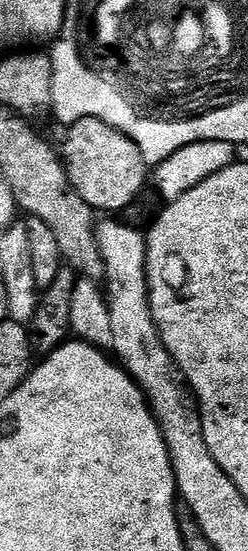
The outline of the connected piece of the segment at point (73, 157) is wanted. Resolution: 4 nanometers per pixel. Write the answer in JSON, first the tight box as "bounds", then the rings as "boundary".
{"bounds":[60,118,148,214],"boundary":[[[96,118],[78,120],[65,132],[66,145],[60,148],[60,155],[76,194],[80,194],[95,213],[118,214],[114,212],[124,211],[148,184],[148,166],[140,154],[140,146],[120,130],[108,126],[108,122]]]}

